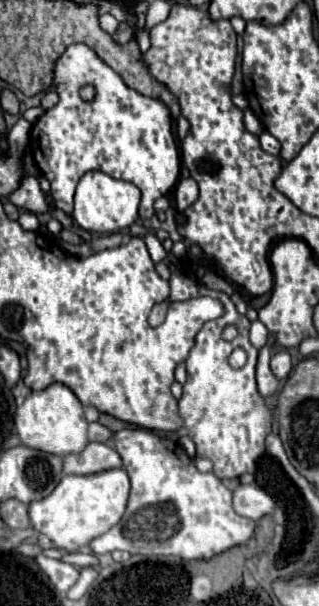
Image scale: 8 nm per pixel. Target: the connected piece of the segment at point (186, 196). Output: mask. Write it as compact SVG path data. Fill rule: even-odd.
M185 178L177 184L177 190L175 190L175 204L177 204L177 210L183 212L187 206L191 206L195 200L197 200L197 194L199 194L199 188L195 184L193 178Z

